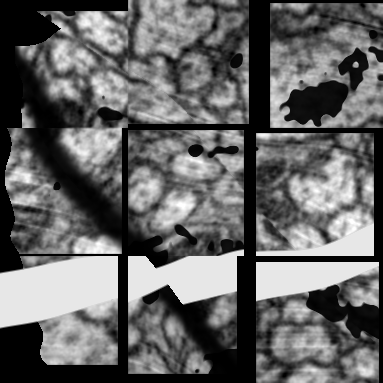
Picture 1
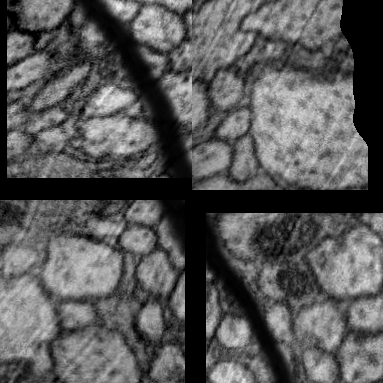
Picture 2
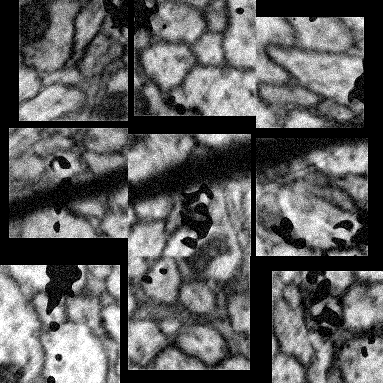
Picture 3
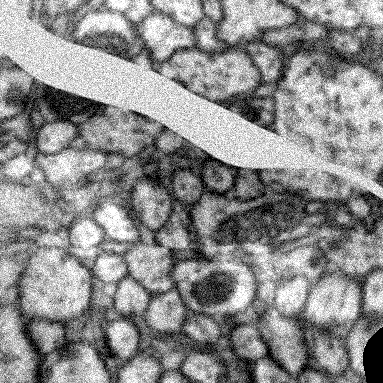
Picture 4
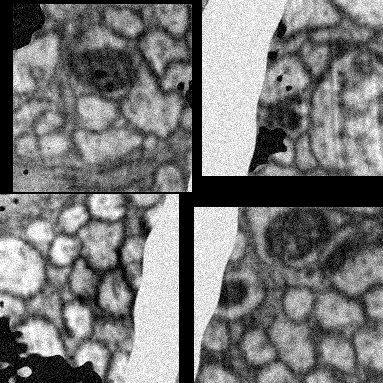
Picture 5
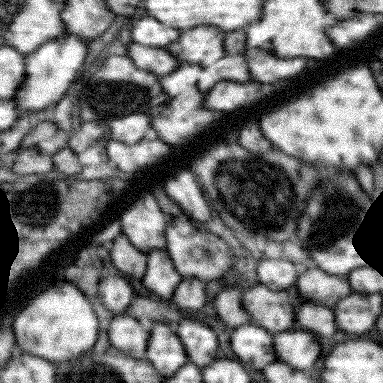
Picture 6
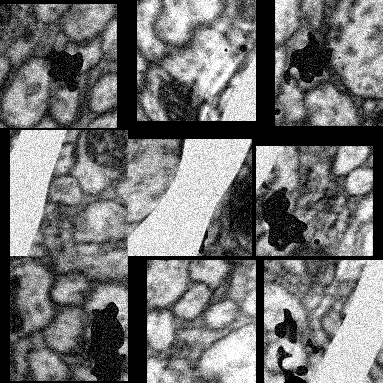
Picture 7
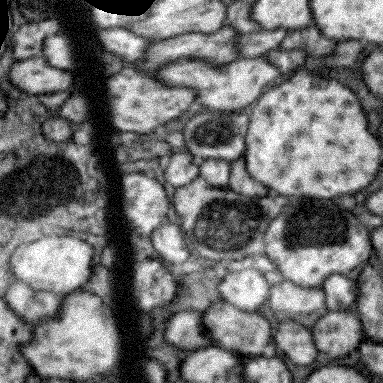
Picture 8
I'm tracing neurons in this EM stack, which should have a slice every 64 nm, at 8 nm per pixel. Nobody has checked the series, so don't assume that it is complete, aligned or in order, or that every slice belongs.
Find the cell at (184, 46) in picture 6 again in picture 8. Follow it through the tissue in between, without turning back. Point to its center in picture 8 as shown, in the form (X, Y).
(192, 15)

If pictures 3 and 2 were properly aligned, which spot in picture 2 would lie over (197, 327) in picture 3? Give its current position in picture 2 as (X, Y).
(223, 363)

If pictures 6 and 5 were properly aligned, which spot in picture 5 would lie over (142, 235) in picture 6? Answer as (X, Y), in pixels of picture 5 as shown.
(95, 258)

